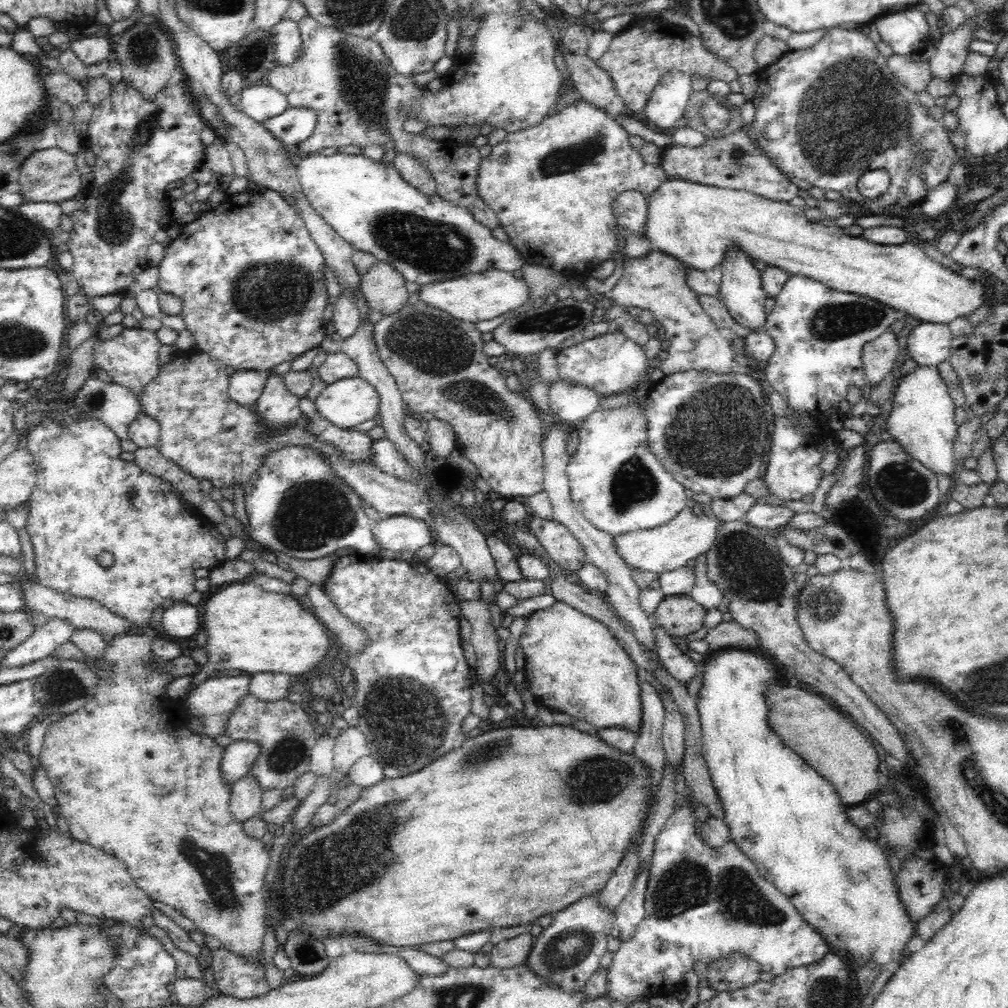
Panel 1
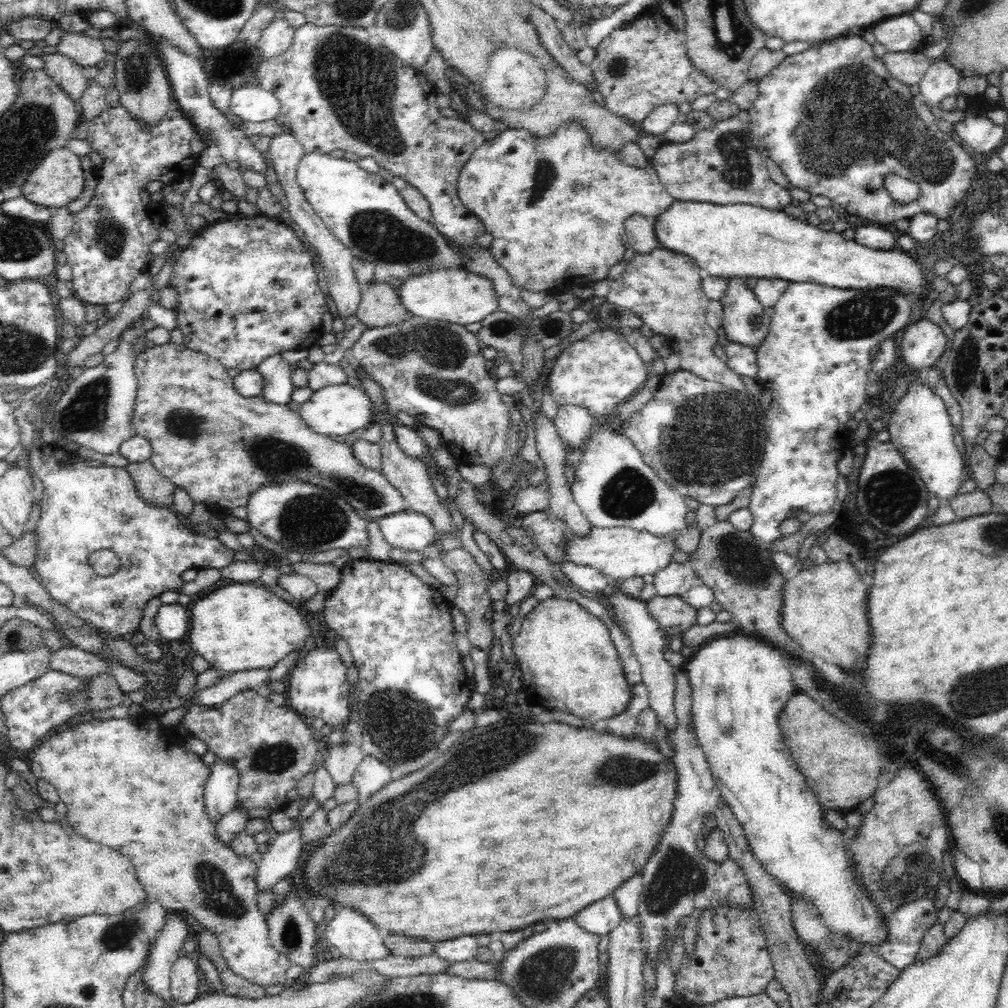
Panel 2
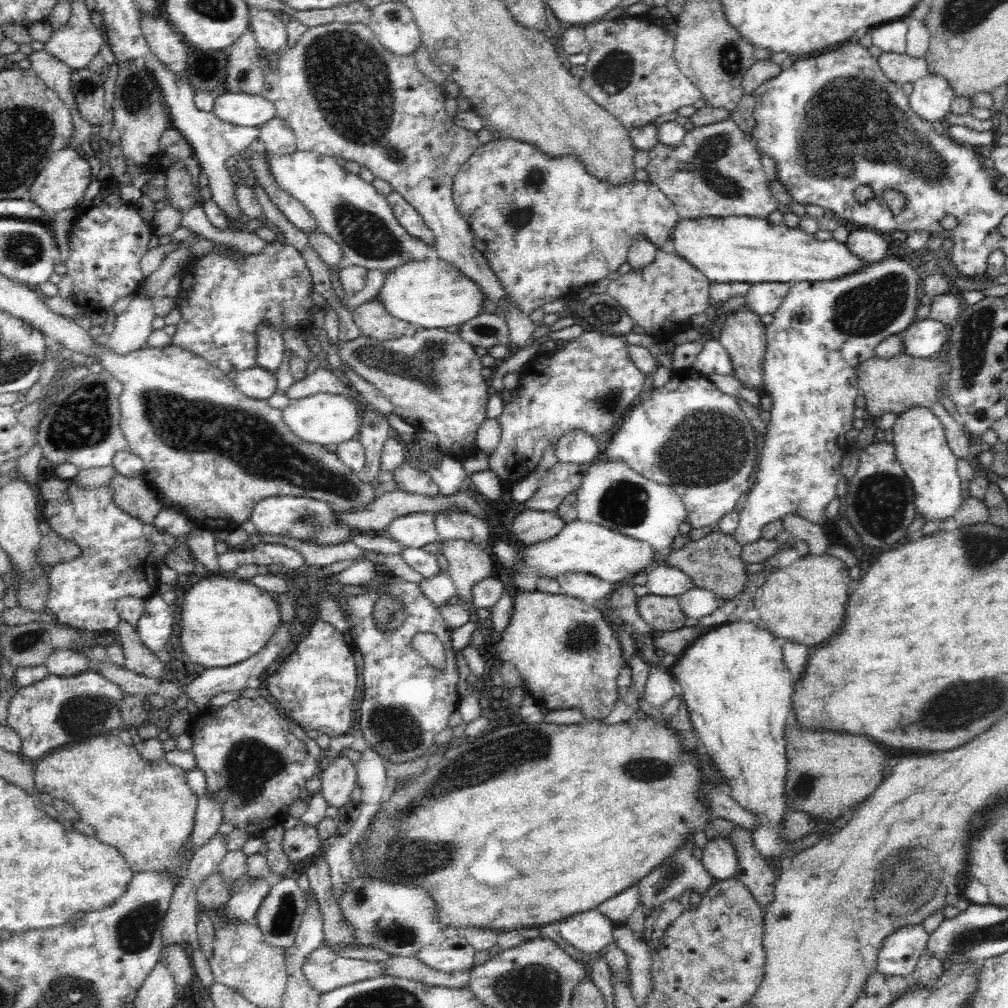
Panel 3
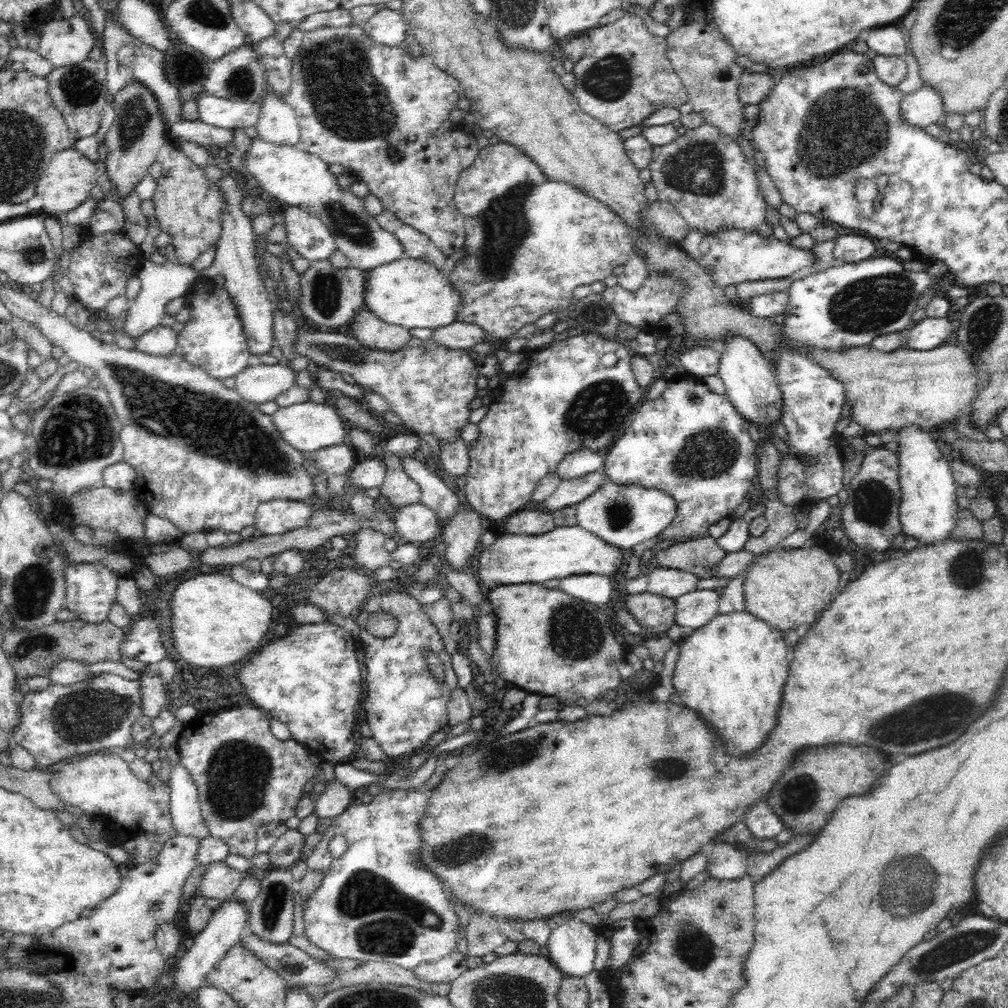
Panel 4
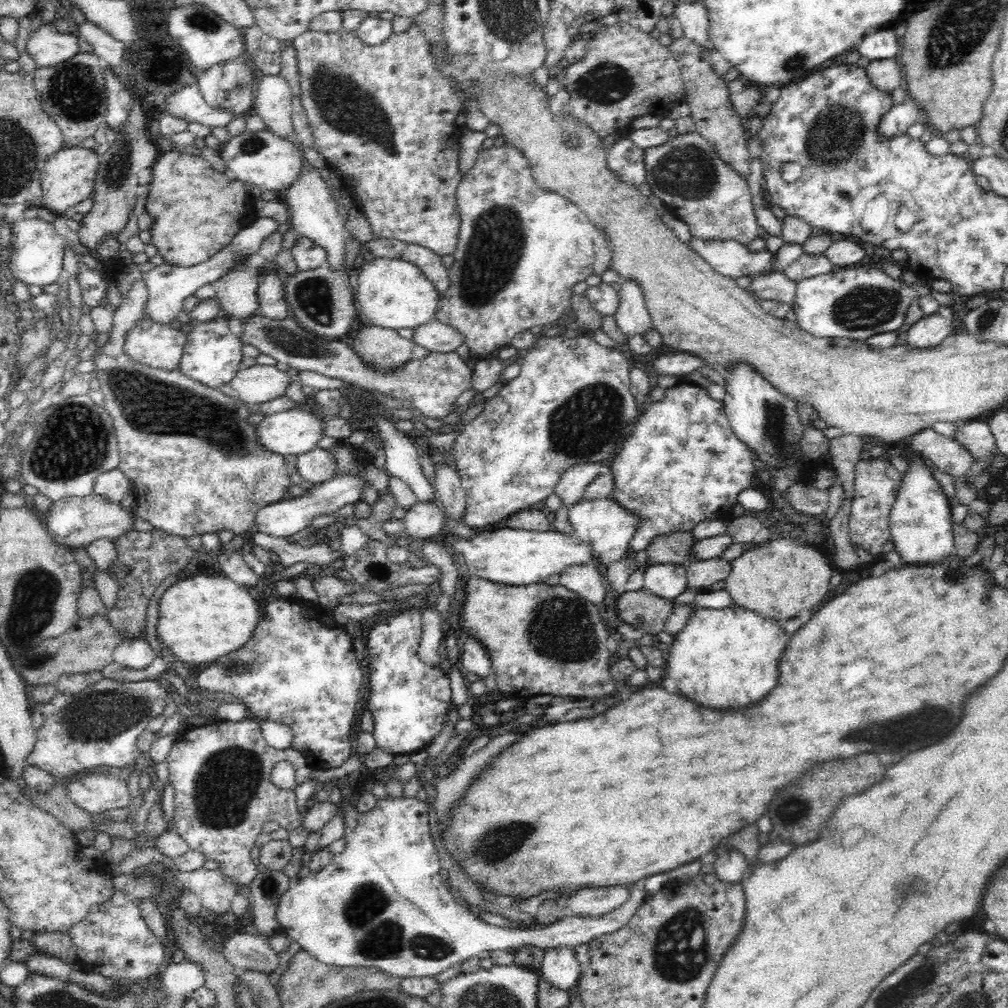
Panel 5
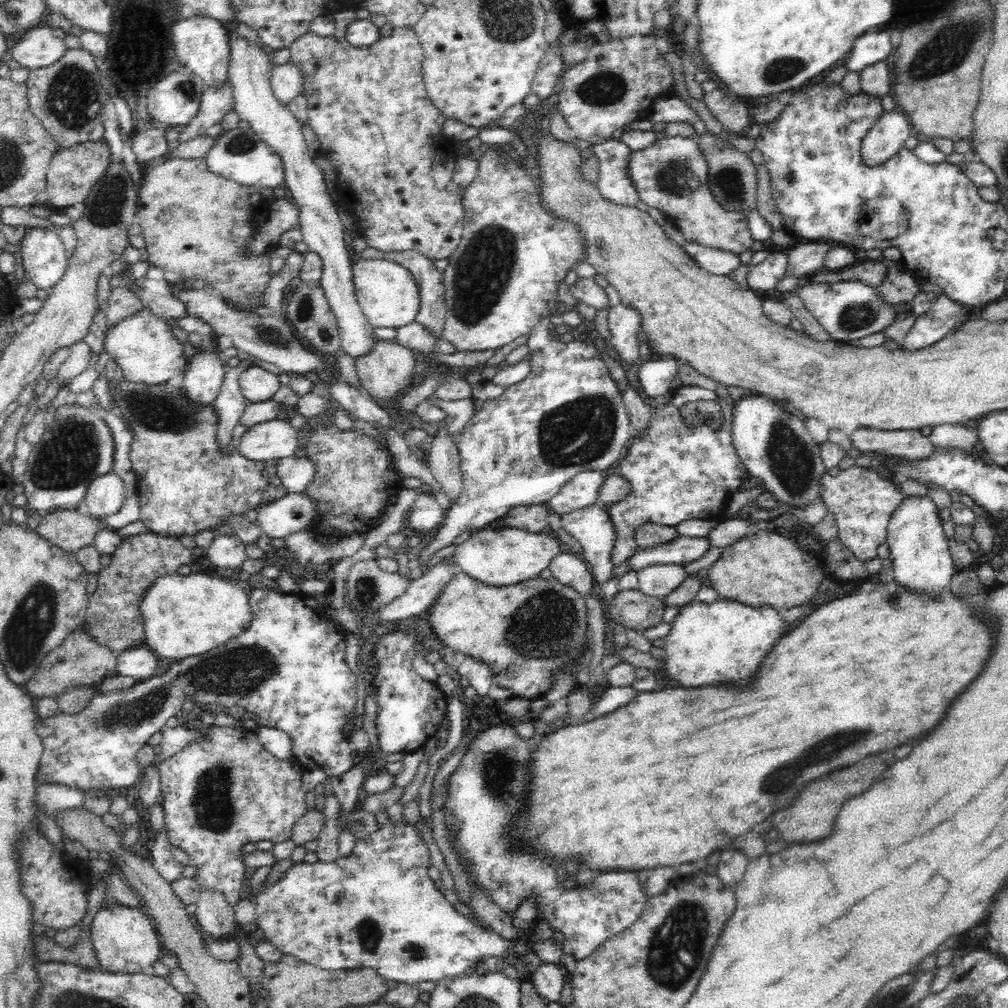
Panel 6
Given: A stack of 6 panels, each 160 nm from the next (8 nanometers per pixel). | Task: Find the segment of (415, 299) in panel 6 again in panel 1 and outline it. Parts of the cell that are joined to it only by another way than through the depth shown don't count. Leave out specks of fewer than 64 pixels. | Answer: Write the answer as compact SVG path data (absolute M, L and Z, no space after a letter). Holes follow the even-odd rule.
M496 269L420 285L417 292L420 302L432 308L444 310L444 312L464 322L477 323L482 322L482 320L492 320L508 310L523 310L530 305L529 286L525 279L516 279L512 272Z

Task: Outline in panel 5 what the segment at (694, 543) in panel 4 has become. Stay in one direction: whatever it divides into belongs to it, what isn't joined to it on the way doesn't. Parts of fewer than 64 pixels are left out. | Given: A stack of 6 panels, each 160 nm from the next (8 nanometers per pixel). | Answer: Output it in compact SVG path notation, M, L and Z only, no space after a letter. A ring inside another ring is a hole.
M688 532L658 535L646 548L647 563L688 565L693 560L691 550L695 538Z

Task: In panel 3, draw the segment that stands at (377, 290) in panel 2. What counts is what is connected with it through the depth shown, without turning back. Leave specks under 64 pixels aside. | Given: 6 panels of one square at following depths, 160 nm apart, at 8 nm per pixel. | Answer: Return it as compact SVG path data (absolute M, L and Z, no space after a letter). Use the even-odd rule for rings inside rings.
M377 296L356 307L352 314L359 332L365 337L390 340L409 334L408 323L390 316Z

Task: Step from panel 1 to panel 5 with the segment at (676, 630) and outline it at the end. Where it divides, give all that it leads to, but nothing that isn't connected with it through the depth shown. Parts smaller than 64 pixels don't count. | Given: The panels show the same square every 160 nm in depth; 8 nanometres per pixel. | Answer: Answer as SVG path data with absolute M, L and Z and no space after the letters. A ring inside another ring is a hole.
M644 590L624 591L617 598L616 608L620 620L636 626L645 633L657 635L664 630L673 603L667 598Z

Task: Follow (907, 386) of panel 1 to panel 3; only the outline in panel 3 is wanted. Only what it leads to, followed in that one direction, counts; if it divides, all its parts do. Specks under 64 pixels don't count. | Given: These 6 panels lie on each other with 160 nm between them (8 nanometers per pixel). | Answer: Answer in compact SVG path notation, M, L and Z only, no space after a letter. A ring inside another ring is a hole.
M910 408L898 416L893 433L895 456L911 482L916 513L923 516L926 522L943 521L942 528L951 526L953 517L962 505L962 489L966 484L958 475L958 458L952 455L948 447L942 423L931 409Z

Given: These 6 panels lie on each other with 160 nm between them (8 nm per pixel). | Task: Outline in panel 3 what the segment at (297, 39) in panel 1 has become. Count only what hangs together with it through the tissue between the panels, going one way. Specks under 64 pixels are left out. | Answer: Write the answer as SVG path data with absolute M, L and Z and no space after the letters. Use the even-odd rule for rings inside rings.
M250 8L248 27L252 29L262 53L280 51L286 47L286 24L275 12Z

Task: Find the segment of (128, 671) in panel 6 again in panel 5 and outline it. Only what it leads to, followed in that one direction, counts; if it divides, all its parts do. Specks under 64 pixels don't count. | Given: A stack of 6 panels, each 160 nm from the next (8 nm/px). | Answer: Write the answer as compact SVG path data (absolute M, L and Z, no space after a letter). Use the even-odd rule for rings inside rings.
M144 636L123 639L113 653L113 662L132 670L148 668L155 658L154 650Z

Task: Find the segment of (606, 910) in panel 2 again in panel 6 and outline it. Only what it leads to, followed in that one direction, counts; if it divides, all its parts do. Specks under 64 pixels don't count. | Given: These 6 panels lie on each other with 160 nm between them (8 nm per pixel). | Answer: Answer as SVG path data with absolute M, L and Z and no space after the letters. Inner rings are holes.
M562 962L541 963L536 970L530 972L528 979L534 985L536 993L540 993L540 997L544 998L544 1001L559 1002L564 982L570 980L570 973Z

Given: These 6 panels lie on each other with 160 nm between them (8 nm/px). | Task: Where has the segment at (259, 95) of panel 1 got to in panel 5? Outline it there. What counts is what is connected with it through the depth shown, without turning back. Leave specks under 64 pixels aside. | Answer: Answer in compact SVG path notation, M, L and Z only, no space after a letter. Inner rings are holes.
M193 82L169 94L162 103L165 112L189 122L199 122L204 126L226 126L236 114L227 110L214 110L204 100L198 90L198 83Z

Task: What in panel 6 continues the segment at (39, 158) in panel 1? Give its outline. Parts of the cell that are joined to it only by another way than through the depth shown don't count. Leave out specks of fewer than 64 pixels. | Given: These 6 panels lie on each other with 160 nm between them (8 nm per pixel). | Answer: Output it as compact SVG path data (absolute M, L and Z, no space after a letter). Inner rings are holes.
M104 140L86 141L70 148L59 149L52 157L50 166L48 166L46 178L47 201L57 208L68 208L76 202L85 202L86 196L92 192L96 182L104 177L112 160L113 155L110 145Z

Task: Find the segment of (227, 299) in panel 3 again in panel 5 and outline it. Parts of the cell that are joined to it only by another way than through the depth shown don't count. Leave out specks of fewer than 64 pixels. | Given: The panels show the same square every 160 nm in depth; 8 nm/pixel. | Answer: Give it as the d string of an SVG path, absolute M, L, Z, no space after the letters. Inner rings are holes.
M223 315L216 316L212 320L195 322L194 328L186 336L186 344L179 364L180 371L190 376L192 381L198 381L200 385L206 385L210 389L220 389L230 383L243 367L241 348L244 344L240 337L228 329L228 319Z

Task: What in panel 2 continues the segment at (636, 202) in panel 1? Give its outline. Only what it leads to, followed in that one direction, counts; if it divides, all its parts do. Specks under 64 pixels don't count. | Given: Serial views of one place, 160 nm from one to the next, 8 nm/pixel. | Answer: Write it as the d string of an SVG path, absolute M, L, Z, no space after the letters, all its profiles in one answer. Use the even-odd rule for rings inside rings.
M634 214L624 220L624 228L629 246L632 246L635 254L650 254L658 248L658 237L654 230L654 221L646 216Z

